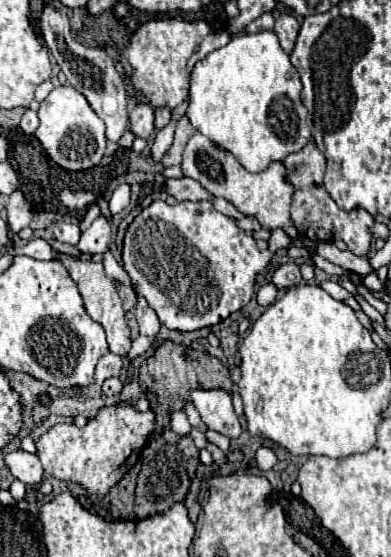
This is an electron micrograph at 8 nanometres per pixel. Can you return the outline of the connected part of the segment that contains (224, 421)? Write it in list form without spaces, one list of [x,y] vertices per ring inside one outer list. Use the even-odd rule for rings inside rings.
[[[194,389],[190,391],[190,399],[200,413],[202,421],[208,429],[214,429],[226,437],[240,435],[240,421],[232,407],[232,397],[224,389]]]

